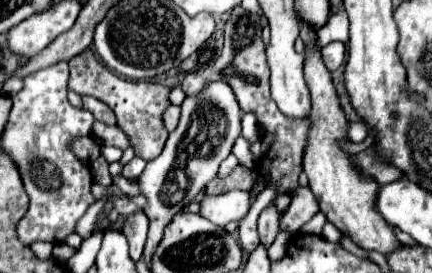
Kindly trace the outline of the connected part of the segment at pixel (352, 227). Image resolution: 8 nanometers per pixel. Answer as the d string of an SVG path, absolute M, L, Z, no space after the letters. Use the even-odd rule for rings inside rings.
M301 25L301 39L305 41L305 81L311 91L313 111L309 113L311 131L309 131L309 147L303 155L303 171L309 177L309 187L319 201L319 209L325 213L327 221L333 223L341 235L349 237L357 247L365 251L377 251L389 255L401 247L393 229L373 211L373 191L377 191L377 183L365 183L365 179L357 179L357 171L345 163L349 155L341 149L341 141L347 137L347 117L339 105L331 73L321 63L321 55L313 49L315 31L307 25Z

